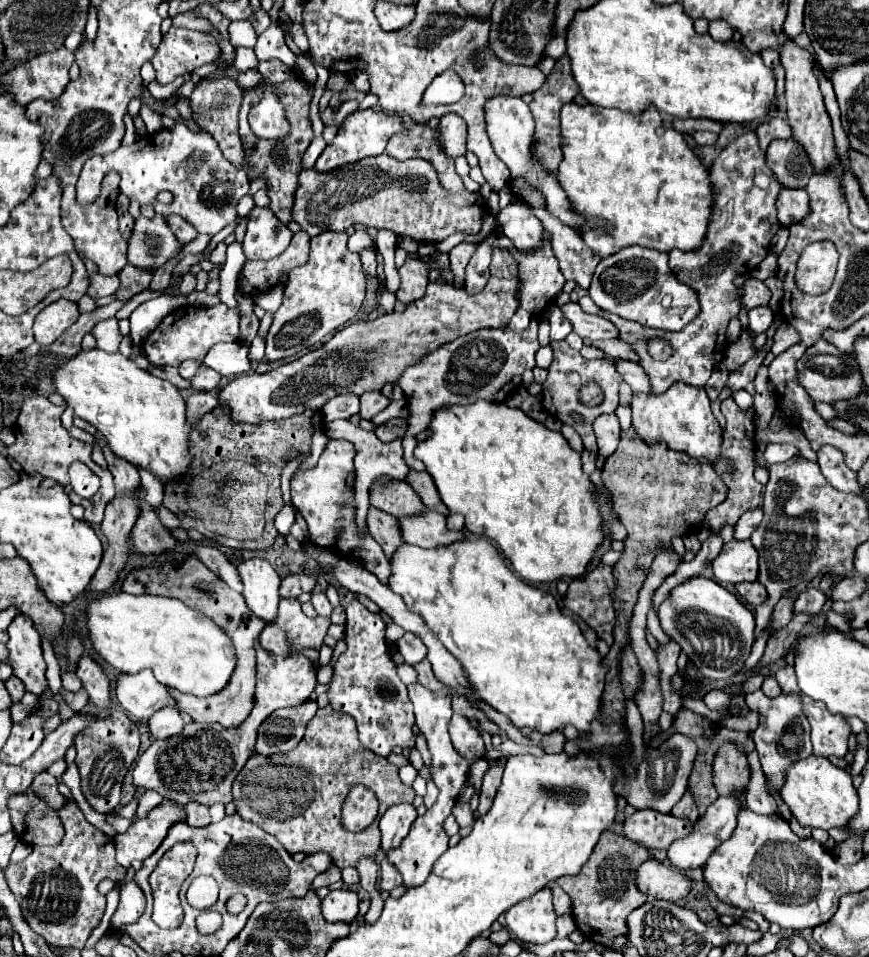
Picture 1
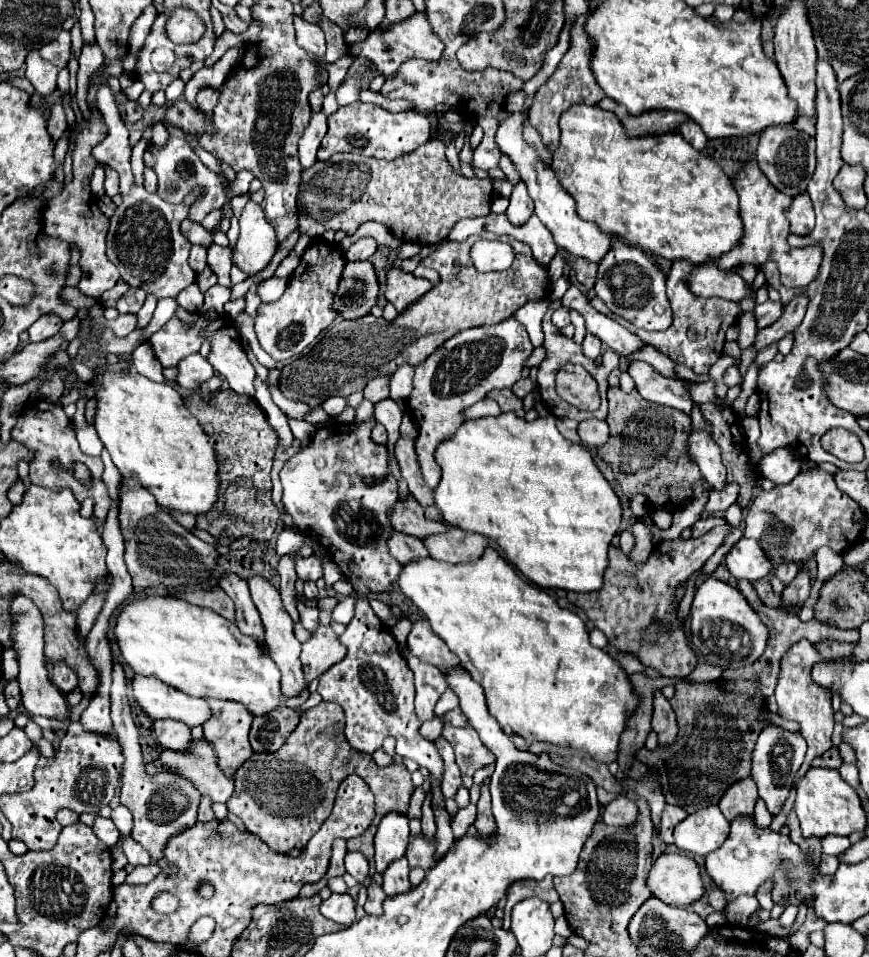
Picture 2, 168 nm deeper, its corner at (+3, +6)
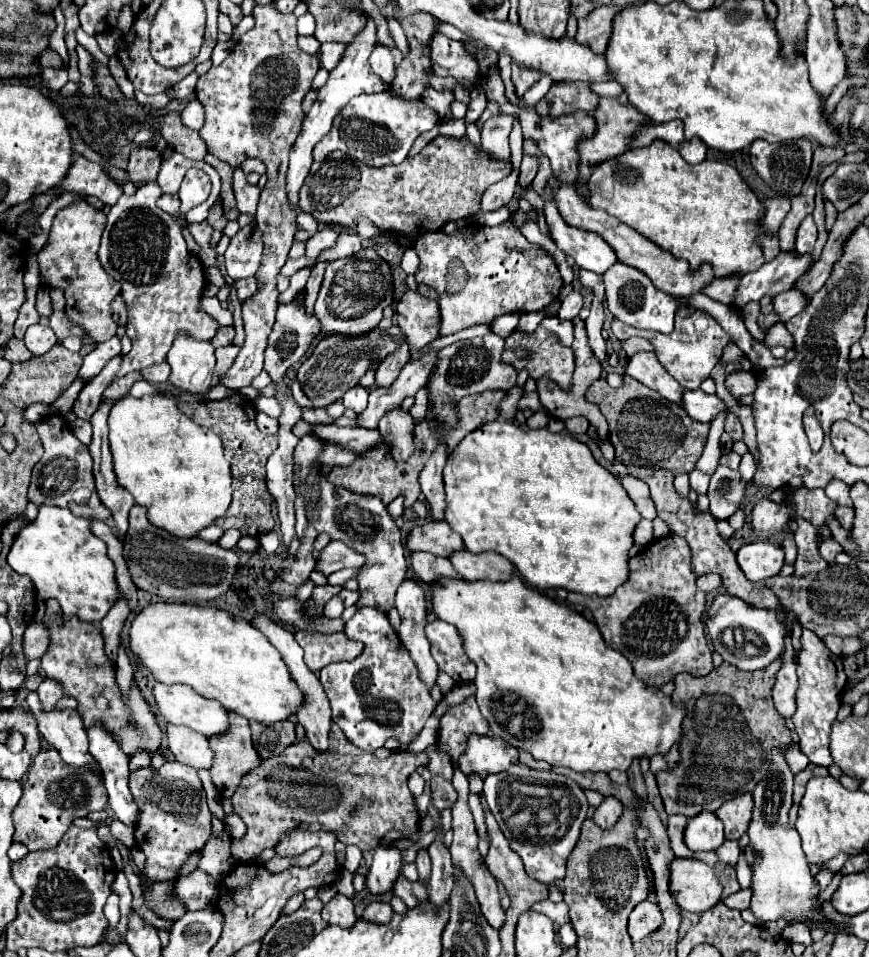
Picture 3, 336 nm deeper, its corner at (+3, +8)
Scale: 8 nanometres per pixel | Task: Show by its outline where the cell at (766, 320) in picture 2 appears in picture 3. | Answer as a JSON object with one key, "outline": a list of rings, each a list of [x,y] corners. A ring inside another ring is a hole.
{"outline":[[[789,290],[789,292],[783,292],[783,294],[777,294],[773,298],[773,312],[779,316],[781,322],[787,322],[789,318],[793,318],[795,314],[799,314],[805,306],[807,306],[809,298],[803,296],[799,290]]]}

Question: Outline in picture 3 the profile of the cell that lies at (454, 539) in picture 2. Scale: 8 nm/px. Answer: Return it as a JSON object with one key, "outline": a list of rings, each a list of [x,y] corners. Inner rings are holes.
{"outline":[[[457,550],[449,560],[465,580],[503,580],[513,572],[511,562],[497,552],[473,554],[469,550]]]}

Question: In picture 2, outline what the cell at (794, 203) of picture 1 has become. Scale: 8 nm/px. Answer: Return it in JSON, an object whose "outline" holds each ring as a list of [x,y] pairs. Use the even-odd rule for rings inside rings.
{"outline":[[[807,192],[793,198],[791,208],[787,210],[787,220],[791,224],[791,234],[795,236],[807,236],[807,232],[811,232],[815,226],[815,212]]]}

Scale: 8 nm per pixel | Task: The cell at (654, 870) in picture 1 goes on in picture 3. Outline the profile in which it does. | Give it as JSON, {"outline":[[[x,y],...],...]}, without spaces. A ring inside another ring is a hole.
{"outline":[[[673,858],[669,870],[669,892],[681,910],[705,912],[719,902],[721,884],[705,862]]]}

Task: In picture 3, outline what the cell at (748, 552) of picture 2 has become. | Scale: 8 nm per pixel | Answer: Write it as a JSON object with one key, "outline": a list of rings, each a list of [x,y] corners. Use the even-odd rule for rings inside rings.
{"outline":[[[751,542],[737,550],[737,562],[751,582],[777,576],[783,566],[783,548],[773,542]]]}

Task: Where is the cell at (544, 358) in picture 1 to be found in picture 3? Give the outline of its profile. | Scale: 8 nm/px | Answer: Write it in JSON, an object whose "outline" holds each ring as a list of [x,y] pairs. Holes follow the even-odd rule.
{"outline":[[[537,391],[524,392],[523,397],[521,397],[521,400],[518,402],[518,410],[523,411],[527,408],[533,412],[537,412],[541,408]]]}

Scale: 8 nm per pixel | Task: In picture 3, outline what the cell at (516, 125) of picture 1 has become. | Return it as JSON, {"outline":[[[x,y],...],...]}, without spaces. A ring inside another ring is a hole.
{"outline":[[[553,198],[545,202],[543,216],[549,224],[555,246],[563,250],[567,256],[571,256],[579,268],[603,274],[609,266],[617,262],[615,252],[611,250],[611,246],[607,246],[607,242],[599,234],[589,232],[585,228],[569,226],[561,218],[557,210],[557,202]]]}

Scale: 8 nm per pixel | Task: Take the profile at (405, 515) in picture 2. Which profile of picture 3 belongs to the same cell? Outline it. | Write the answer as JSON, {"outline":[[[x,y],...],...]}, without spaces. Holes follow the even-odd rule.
{"outline":[[[433,522],[431,526],[415,526],[407,534],[407,548],[409,550],[423,550],[435,556],[449,556],[455,550],[463,550],[461,538],[449,528]]]}

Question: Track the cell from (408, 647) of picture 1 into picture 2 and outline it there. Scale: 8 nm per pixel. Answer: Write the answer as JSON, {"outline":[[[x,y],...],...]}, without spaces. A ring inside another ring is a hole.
{"outline":[[[427,620],[415,622],[413,630],[407,638],[407,648],[421,660],[427,660],[429,664],[437,666],[439,670],[447,672],[455,666],[459,666],[459,658],[447,648],[447,644],[431,630]]]}

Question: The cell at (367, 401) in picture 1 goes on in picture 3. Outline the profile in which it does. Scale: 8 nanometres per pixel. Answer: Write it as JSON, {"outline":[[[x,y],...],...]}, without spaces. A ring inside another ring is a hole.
{"outline":[[[401,344],[399,350],[395,350],[395,354],[391,354],[391,358],[385,358],[375,374],[375,386],[377,388],[389,388],[395,378],[399,376],[399,370],[409,362],[409,346]]]}

